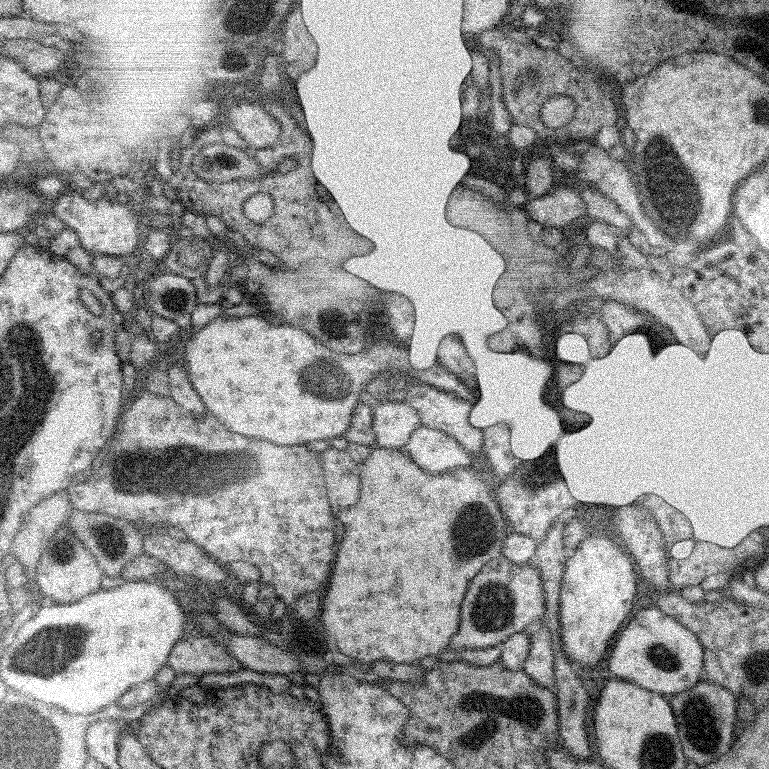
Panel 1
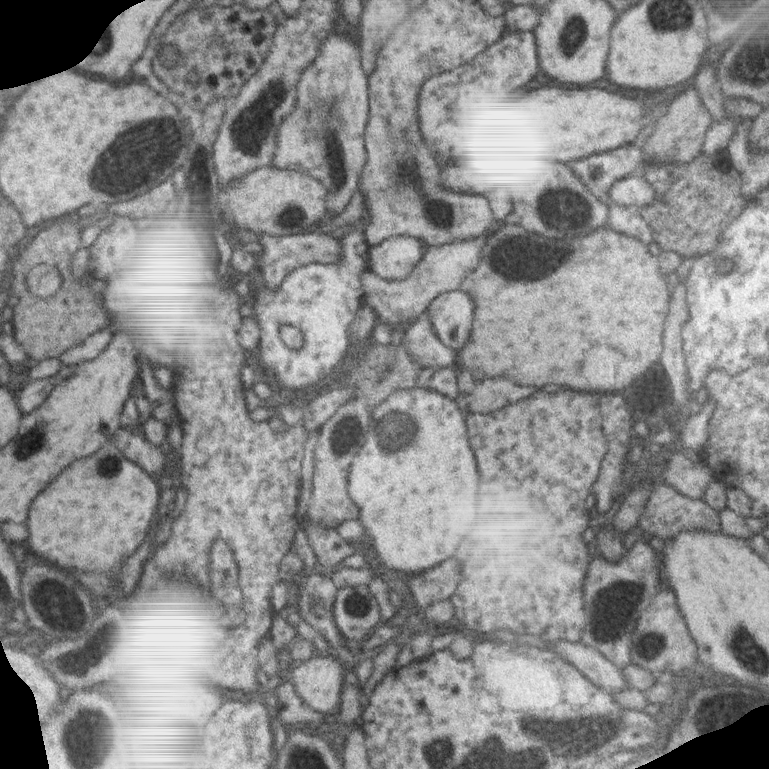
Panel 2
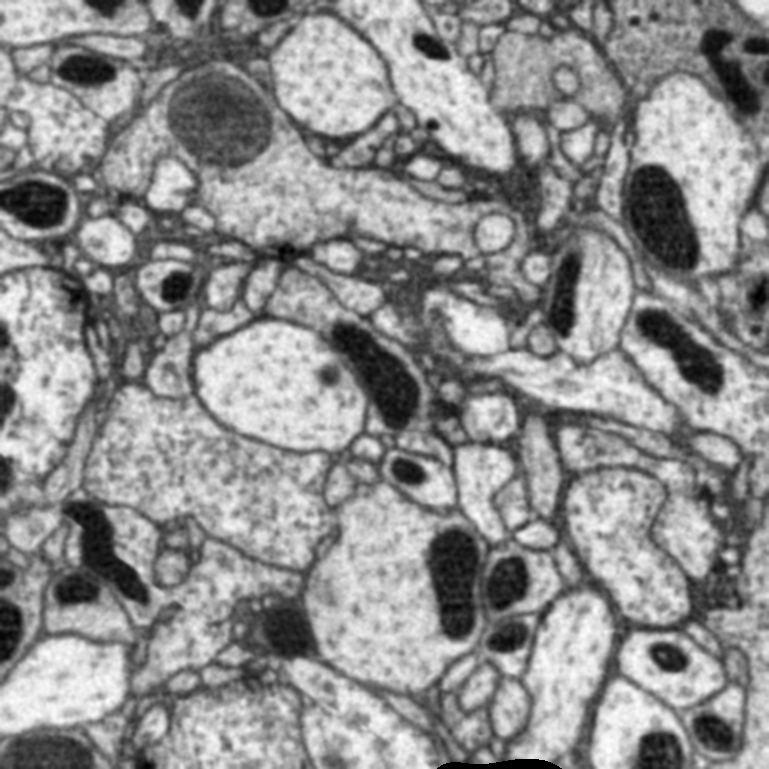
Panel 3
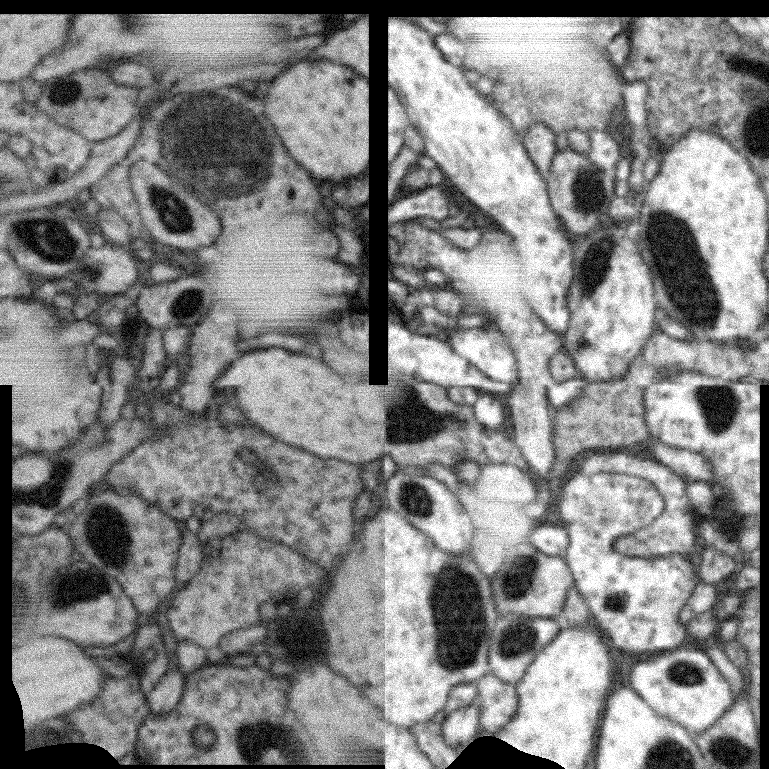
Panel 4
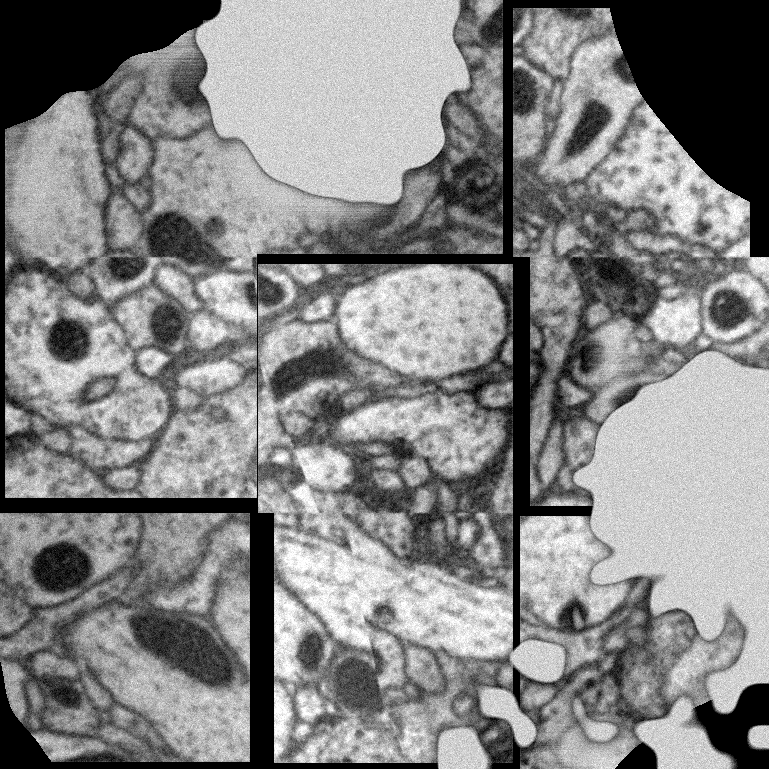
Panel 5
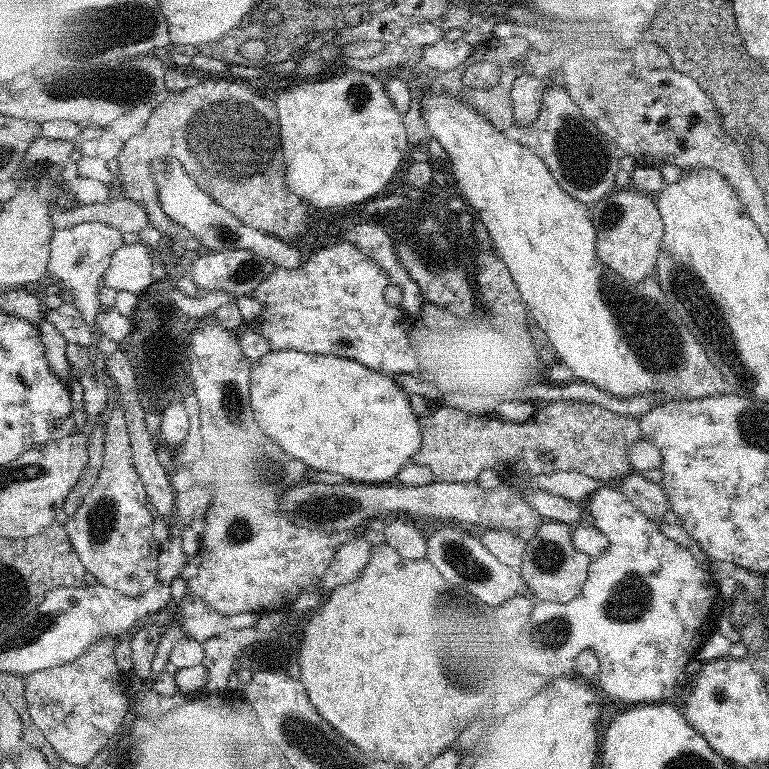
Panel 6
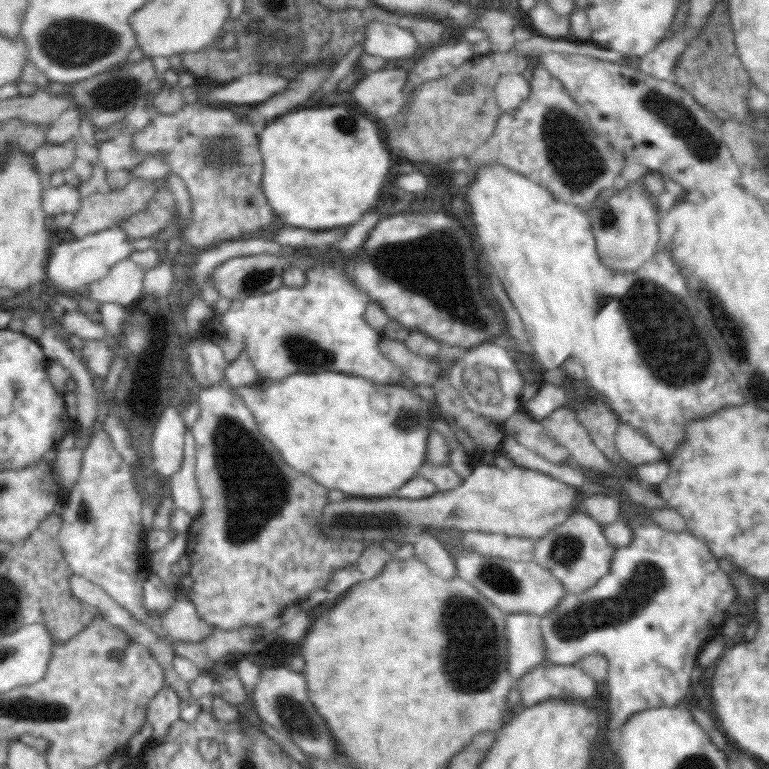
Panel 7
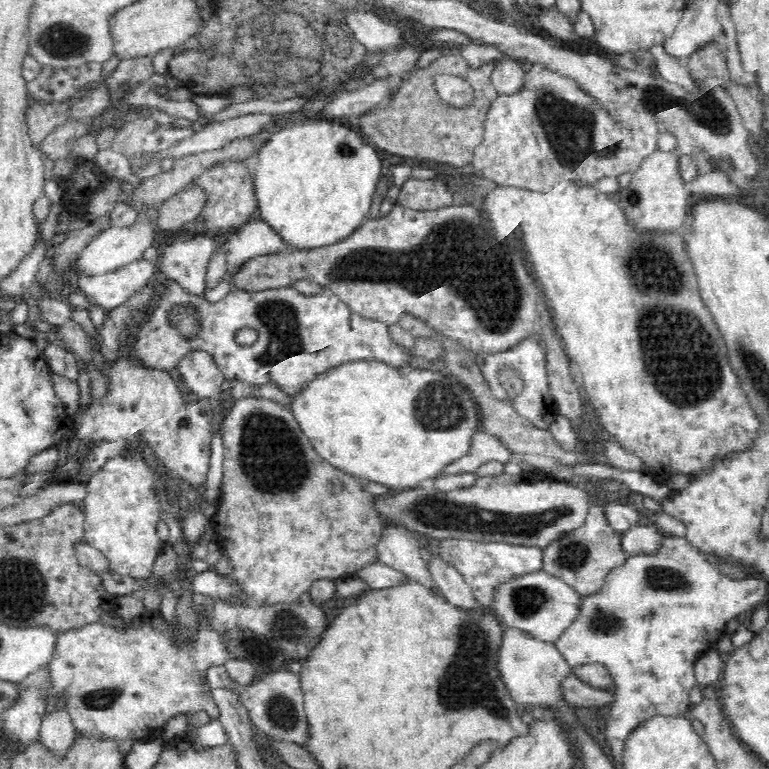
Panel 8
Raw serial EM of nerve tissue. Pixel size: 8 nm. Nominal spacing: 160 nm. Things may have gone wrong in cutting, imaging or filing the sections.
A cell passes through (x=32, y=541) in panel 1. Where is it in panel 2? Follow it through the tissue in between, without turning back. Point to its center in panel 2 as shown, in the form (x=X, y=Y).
(x=592, y=663)

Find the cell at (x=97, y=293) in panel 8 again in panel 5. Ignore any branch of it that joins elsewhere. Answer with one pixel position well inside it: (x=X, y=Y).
(x=675, y=323)

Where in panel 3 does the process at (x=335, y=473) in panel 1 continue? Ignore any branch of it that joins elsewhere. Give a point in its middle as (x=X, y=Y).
(x=341, y=485)

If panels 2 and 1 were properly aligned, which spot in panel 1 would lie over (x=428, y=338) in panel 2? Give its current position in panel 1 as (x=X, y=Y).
(x=418, y=439)

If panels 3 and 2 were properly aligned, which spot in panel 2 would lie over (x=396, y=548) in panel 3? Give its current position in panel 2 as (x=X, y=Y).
(x=544, y=316)

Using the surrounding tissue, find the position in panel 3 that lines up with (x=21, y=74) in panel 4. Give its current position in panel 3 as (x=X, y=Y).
(x=26, y=51)

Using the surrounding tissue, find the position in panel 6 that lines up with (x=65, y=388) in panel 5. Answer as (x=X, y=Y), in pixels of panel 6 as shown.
(x=659, y=564)

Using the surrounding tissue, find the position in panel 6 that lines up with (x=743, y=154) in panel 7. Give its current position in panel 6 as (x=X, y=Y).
(x=753, y=145)

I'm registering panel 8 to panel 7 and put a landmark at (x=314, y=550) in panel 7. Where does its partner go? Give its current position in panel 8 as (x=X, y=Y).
(x=336, y=534)

